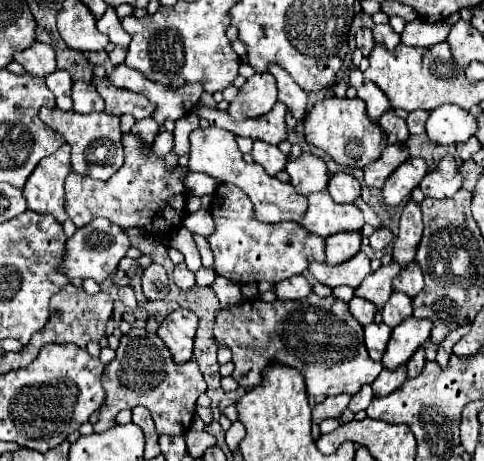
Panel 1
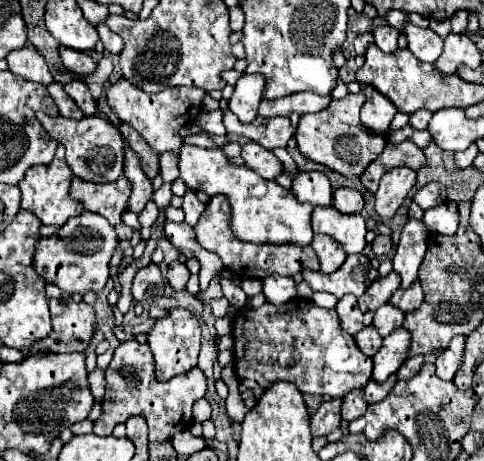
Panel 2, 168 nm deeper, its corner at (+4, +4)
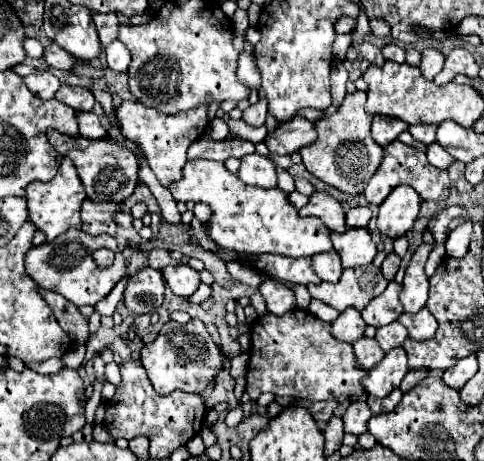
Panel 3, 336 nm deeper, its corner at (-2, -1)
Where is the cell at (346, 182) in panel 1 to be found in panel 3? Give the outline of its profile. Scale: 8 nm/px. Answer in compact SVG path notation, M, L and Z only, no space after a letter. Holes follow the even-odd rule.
M368 205L366 207L350 207L346 211L346 225L348 227L366 227L370 217L372 217L372 211Z

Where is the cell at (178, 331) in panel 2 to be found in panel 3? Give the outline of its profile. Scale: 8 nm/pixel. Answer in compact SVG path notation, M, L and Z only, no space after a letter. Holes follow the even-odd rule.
M190 319L188 323L166 323L158 337L144 345L140 351L140 361L160 395L168 395L176 389L188 393L202 393L214 379L220 367L224 367L224 357L210 339L204 323L200 319Z

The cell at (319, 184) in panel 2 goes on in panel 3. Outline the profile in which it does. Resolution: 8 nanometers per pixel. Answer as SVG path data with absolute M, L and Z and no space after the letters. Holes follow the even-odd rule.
M314 191L310 195L310 201L306 207L300 209L300 215L316 215L324 221L324 225L332 231L338 231L342 233L346 229L346 223L344 223L344 209L342 205L328 193L320 193L320 191Z

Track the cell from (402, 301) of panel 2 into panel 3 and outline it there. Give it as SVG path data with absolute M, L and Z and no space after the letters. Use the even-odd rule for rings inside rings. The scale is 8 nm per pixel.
M422 307L416 315L402 313L398 321L408 329L410 337L416 339L416 341L430 339L436 333L436 329L438 329L438 323L436 323L434 315L428 311L428 307Z

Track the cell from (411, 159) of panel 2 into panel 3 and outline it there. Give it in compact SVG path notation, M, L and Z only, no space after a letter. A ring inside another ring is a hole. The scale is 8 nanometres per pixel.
M392 141L386 149L384 149L384 159L382 159L382 167L378 167L376 175L368 181L368 187L364 191L366 195L366 201L372 203L372 205L380 205L388 193L398 187L398 185L410 185L414 187L422 199L428 199L428 201L444 201L450 193L450 179L448 179L448 173L444 169L438 169L434 165L430 165L426 161L426 155L424 151L418 151L410 145L404 145L400 141Z

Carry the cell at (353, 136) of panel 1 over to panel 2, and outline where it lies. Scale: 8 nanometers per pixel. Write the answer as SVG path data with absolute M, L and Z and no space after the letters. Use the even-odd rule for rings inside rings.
M362 92L346 94L342 100L332 100L330 106L322 112L302 114L294 136L302 156L312 162L324 164L326 168L346 178L362 176L368 164L376 160L386 146L386 138L382 134L374 134L366 130L360 122L360 108L364 102L366 102L366 96Z

